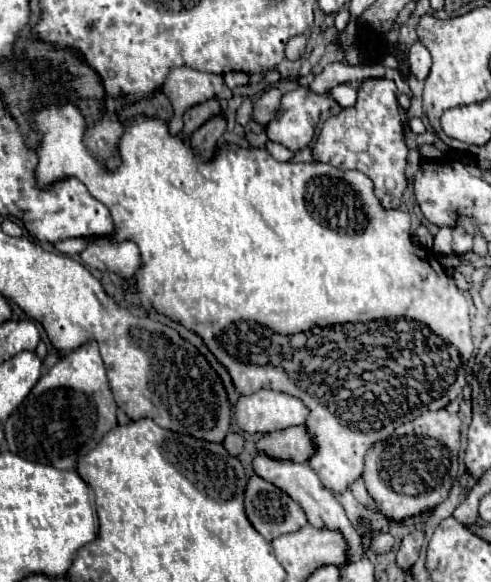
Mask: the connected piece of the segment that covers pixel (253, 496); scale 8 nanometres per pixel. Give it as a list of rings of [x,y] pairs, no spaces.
[[[252,475],[250,481],[248,481],[248,485],[246,485],[244,509],[246,509],[246,517],[248,517],[248,521],[252,523],[252,527],[254,527],[266,541],[272,541],[272,539],[276,539],[276,537],[280,537],[280,535],[286,535],[286,533],[300,531],[300,529],[308,523],[302,507],[300,507],[290,495],[286,495],[282,489],[274,487],[272,483],[264,481],[264,479],[258,477],[258,475]]]

